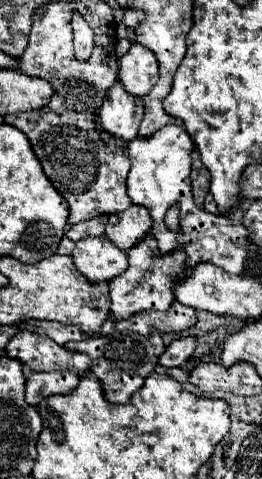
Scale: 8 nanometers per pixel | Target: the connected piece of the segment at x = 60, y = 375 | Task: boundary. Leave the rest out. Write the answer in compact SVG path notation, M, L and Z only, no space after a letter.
M34 372L26 380L26 402L38 406L40 400L48 394L68 394L76 388L76 372Z

